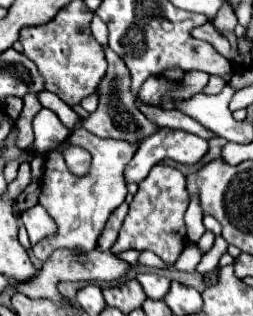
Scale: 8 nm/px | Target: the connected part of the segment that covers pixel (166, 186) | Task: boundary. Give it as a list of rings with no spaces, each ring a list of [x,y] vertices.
[[[158,163],[150,169],[148,177],[140,183],[138,193],[130,203],[130,211],[120,229],[118,241],[112,245],[112,253],[122,253],[126,249],[152,251],[166,263],[175,263],[186,243],[184,213],[188,207],[186,177],[170,165]]]

